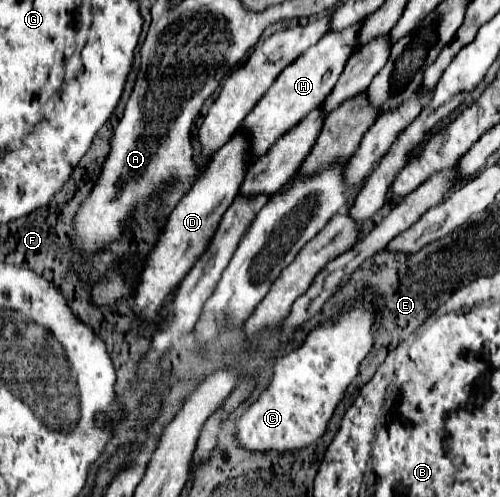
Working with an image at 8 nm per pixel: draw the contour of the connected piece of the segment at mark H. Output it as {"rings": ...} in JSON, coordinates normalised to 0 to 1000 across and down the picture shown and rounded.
{"rings":[[[704,50],[680,66],[652,66],[632,91],[624,91],[556,151],[548,171],[476,256],[476,268],[480,260],[496,260],[496,268],[504,268],[504,308],[524,316],[536,296],[544,296],[576,260],[588,260],[624,219],[632,219],[656,195],[700,115],[716,58],[720,50]]]}

